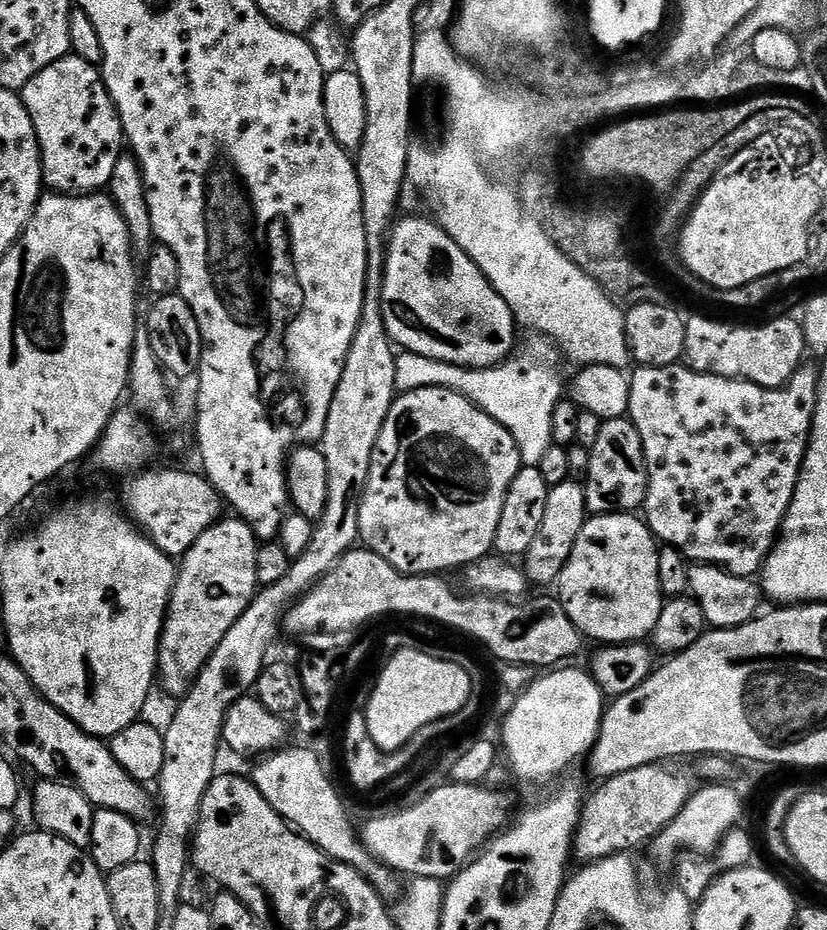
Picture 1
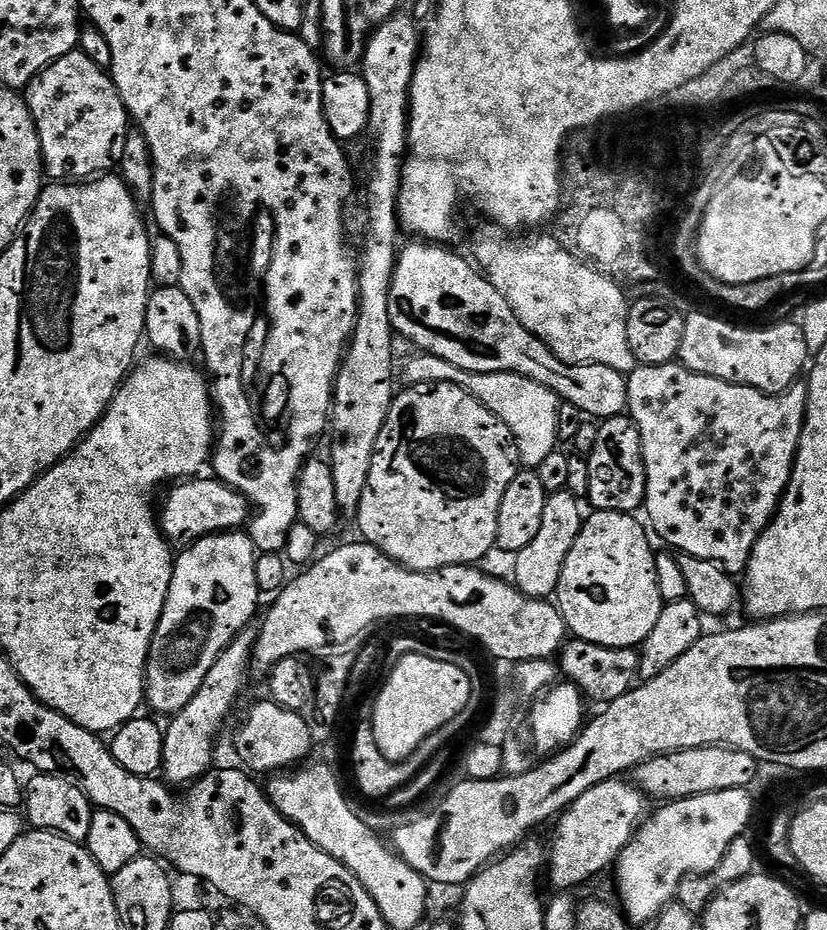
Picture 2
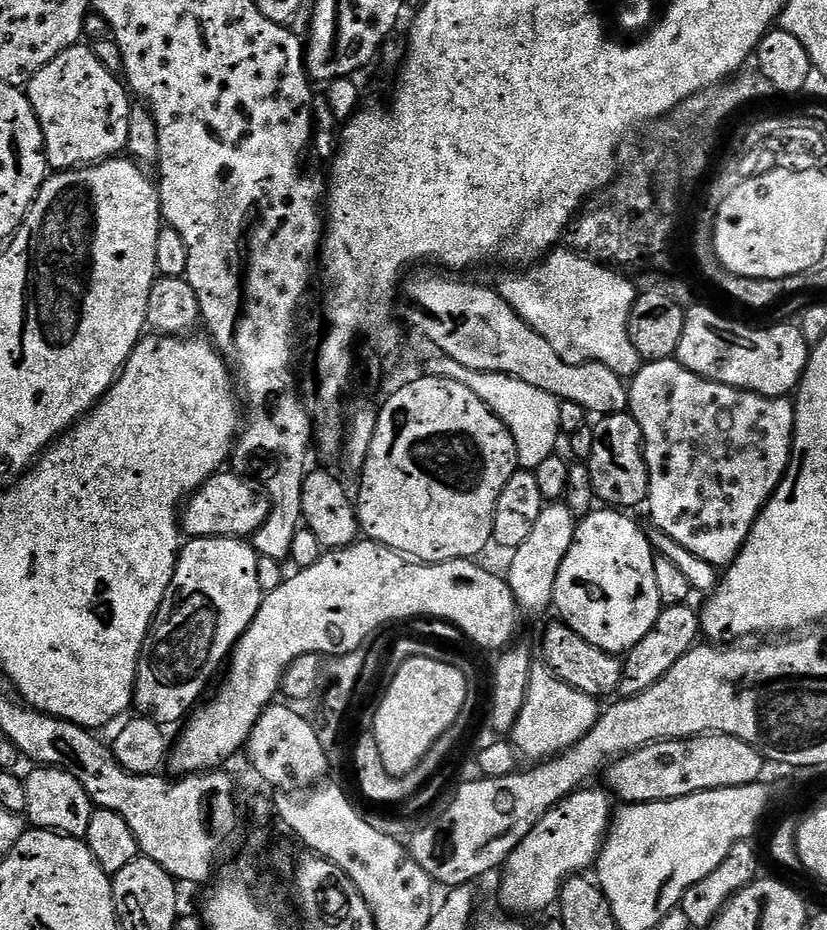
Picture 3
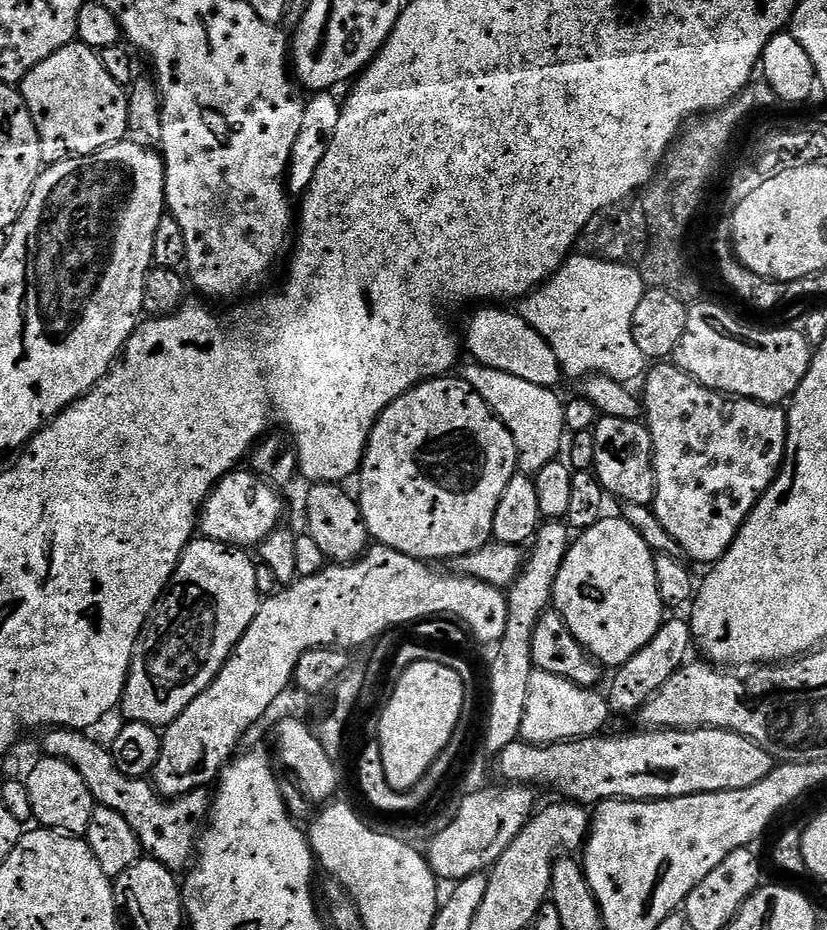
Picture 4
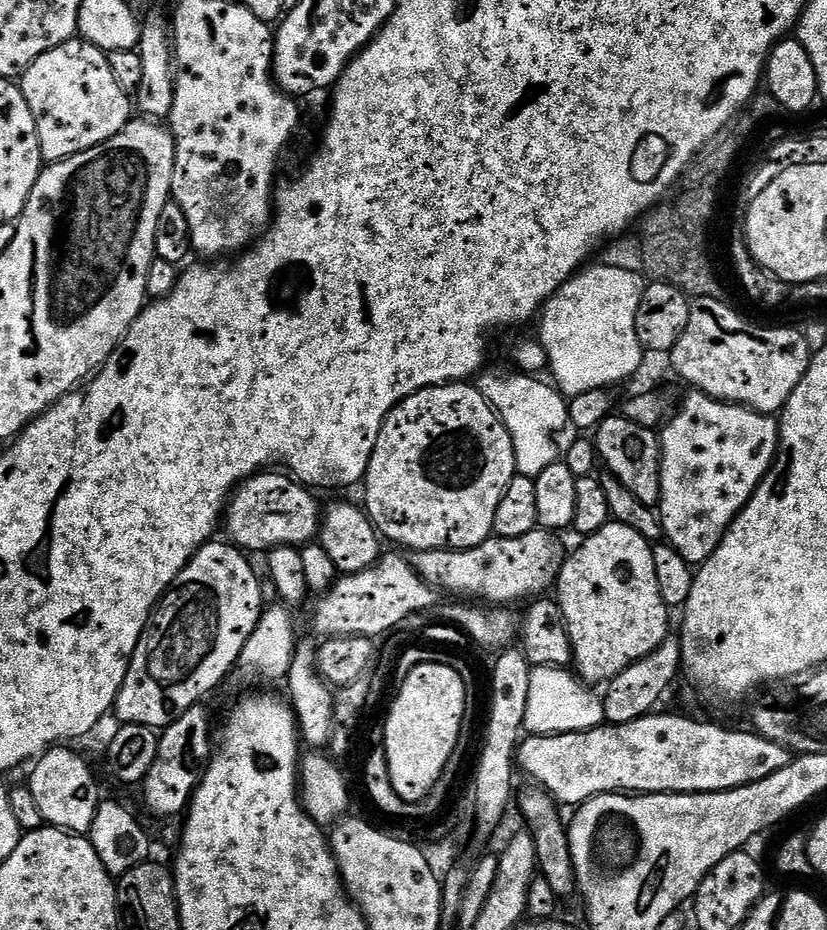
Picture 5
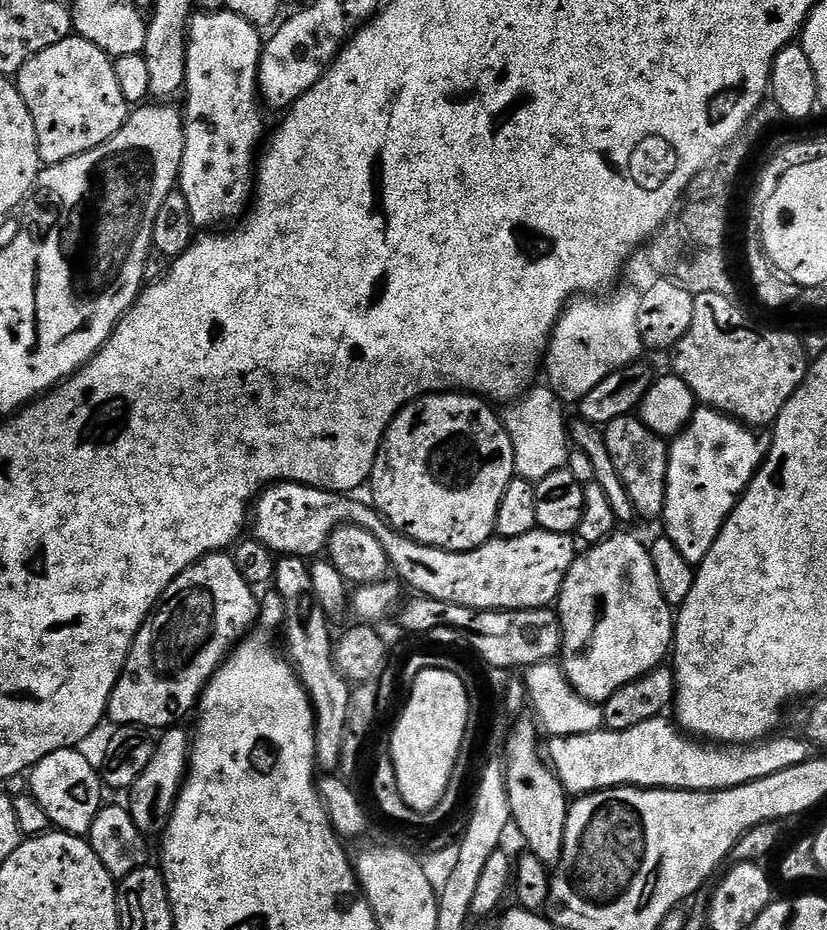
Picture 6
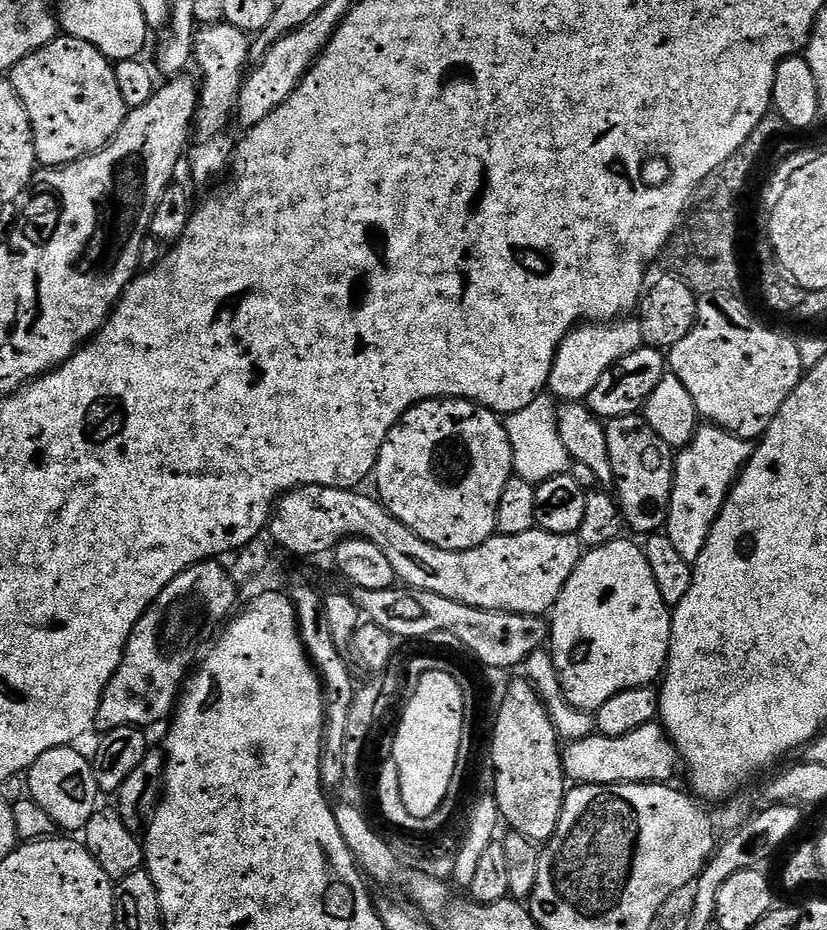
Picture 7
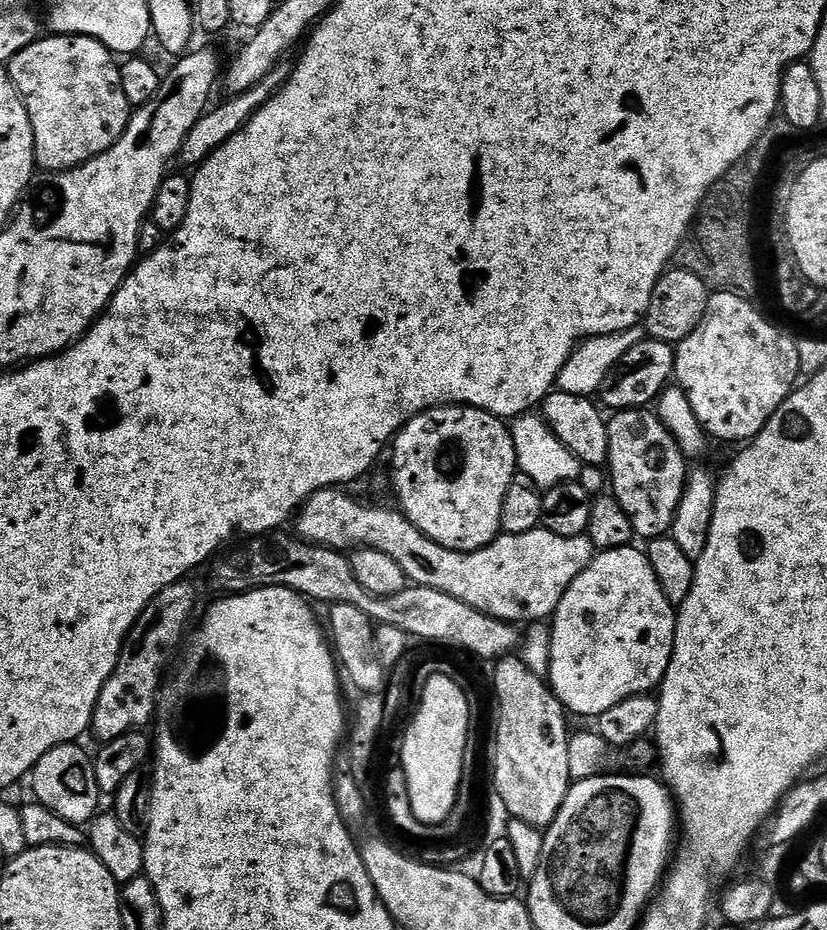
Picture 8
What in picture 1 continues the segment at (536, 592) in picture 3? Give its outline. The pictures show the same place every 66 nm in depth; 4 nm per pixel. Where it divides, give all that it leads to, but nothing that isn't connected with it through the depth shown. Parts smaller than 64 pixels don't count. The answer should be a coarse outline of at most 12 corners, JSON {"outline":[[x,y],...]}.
{"outline":[[579,479],[549,487],[522,558],[529,585],[555,585],[589,518]]}

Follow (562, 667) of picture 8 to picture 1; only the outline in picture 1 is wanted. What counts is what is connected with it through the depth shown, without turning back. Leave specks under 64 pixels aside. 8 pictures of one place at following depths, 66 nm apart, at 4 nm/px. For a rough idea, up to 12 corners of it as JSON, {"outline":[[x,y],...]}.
{"outline":[[639,515],[589,518],[558,581],[604,646],[651,637],[666,599]]}

